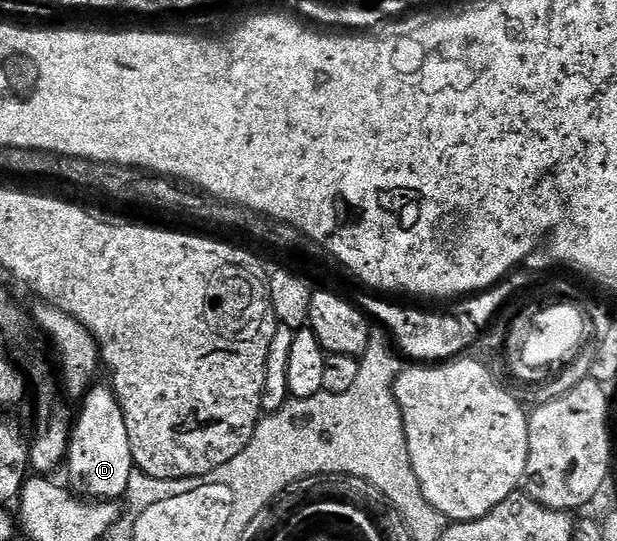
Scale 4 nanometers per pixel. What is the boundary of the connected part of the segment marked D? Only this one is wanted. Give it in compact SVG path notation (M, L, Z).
M91 385L90 389L82 395L80 399L82 411L79 414L77 411L76 417L73 419L70 443L68 444L68 452L64 463L67 478L65 481L68 483L69 489L83 499L118 500L125 495L129 477L132 476L136 467L132 460L132 448L128 444L128 428L124 425L124 412L120 408L118 398L109 385L98 385Z

